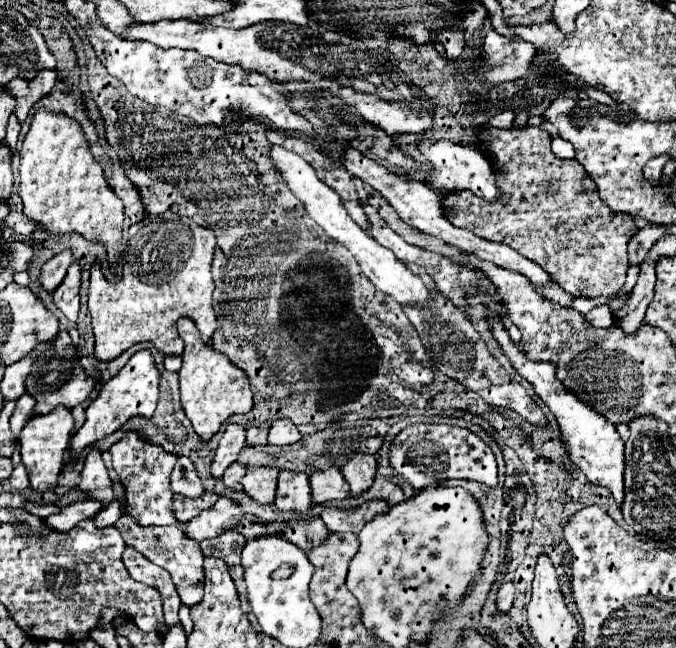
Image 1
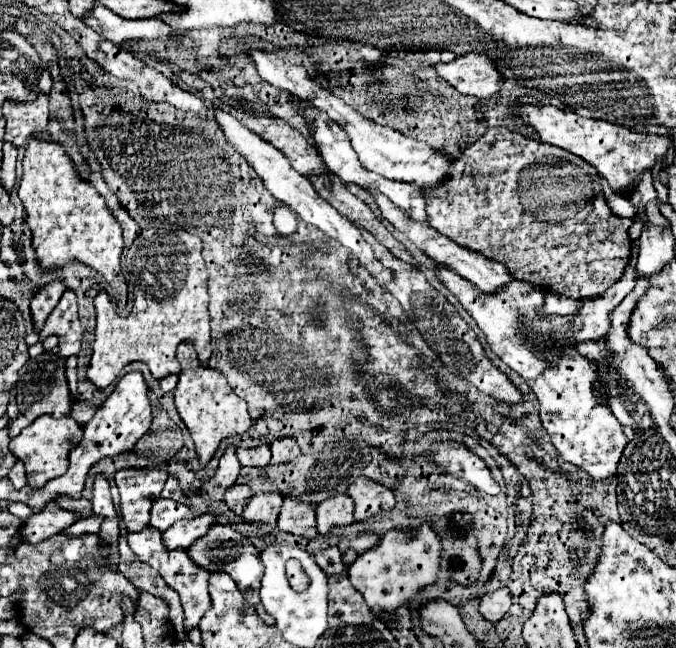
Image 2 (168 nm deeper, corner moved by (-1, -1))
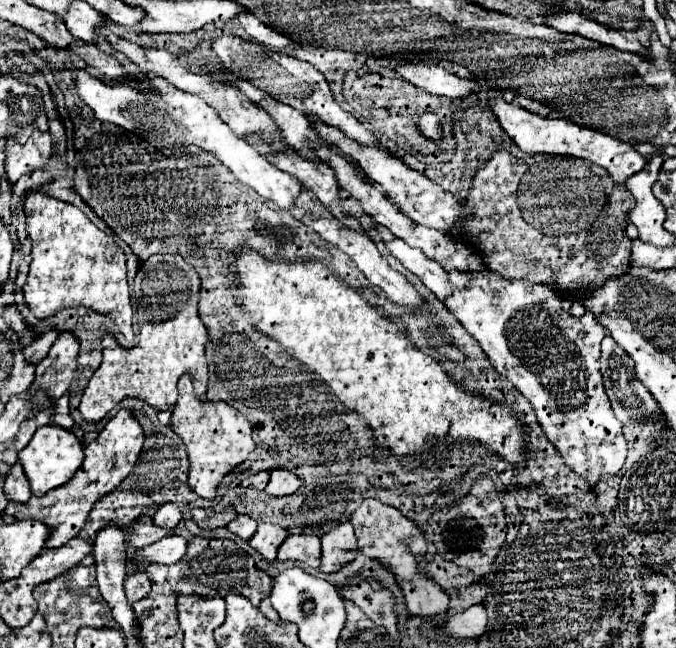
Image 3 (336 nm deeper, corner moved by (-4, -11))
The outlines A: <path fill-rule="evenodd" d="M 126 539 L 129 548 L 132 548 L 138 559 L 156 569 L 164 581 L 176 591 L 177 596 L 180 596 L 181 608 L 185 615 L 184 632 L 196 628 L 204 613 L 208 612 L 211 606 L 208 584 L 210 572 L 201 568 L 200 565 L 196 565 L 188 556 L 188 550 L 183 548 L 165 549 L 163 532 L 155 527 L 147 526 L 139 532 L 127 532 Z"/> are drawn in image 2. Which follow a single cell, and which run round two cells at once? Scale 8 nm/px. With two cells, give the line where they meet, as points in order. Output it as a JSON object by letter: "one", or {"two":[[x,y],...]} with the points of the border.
{"A":"one"}

